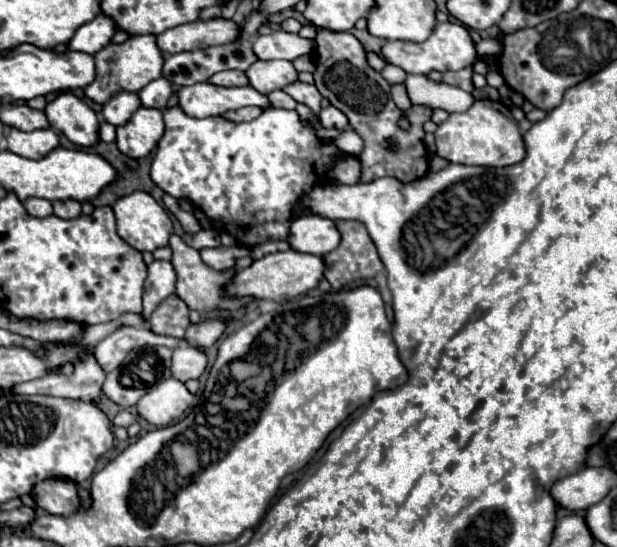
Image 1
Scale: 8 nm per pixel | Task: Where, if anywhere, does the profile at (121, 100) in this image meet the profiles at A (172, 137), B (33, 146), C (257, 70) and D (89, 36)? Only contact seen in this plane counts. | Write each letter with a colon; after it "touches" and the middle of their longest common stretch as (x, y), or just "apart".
A: apart
B: apart
C: apart
D: apart

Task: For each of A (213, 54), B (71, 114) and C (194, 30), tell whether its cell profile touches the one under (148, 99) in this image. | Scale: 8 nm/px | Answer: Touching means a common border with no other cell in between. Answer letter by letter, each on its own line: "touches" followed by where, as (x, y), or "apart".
A: touches (169, 81)
B: apart
C: apart

